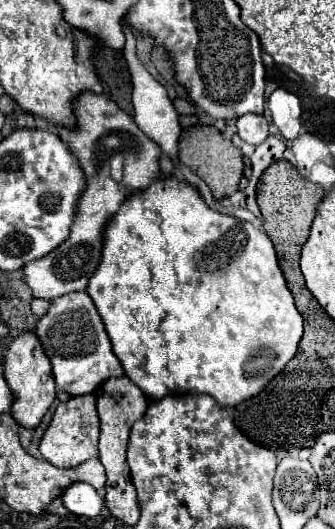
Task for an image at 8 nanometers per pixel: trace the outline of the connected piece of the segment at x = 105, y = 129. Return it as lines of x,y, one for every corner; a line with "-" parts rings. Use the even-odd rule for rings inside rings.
85,92
77,98
73,106
77,114
77,130
57,126
55,134
69,146
73,156
79,160
79,166
85,174
87,184
85,184
83,194
77,200
75,220
73,220
69,238
61,242
49,254
45,254
43,258
27,262
23,266
25,284
33,290
35,298
43,298
43,300
55,300
69,292
87,288
89,278
93,276
101,260
103,232
105,232
107,222
115,216
119,206
131,194
147,190
159,178
161,148
157,142
145,136
143,130
139,130
133,116
125,114
105,94
97,96
93,92
-
115,154
121,154
125,158
125,174
121,182
115,182
111,178
109,162

